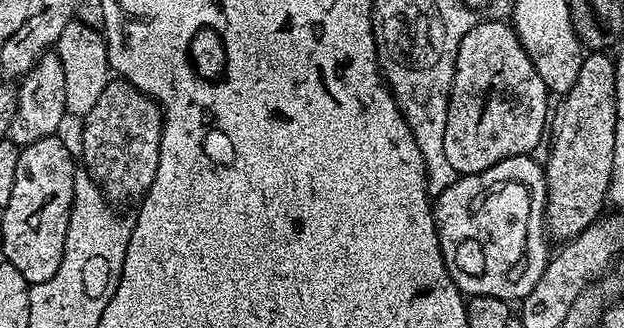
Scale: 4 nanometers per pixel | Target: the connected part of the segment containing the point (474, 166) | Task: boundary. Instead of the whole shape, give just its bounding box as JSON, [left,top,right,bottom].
[443,22,551,176]

